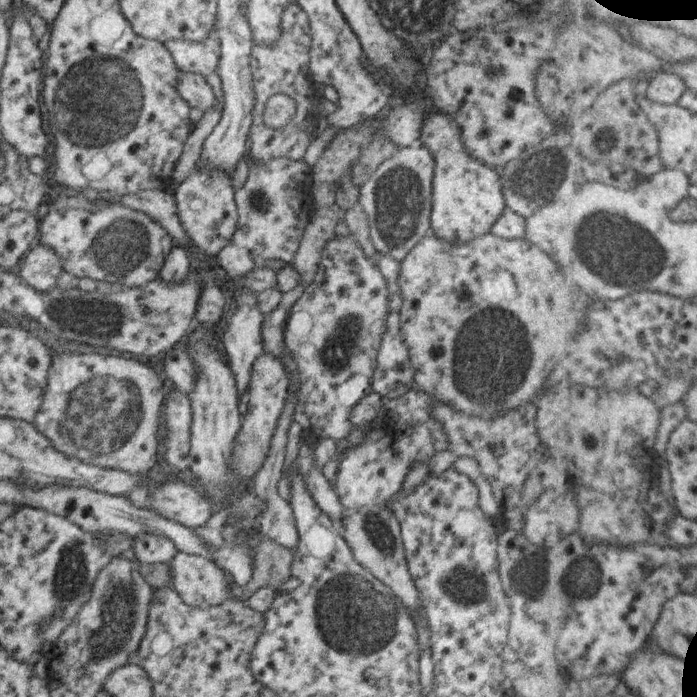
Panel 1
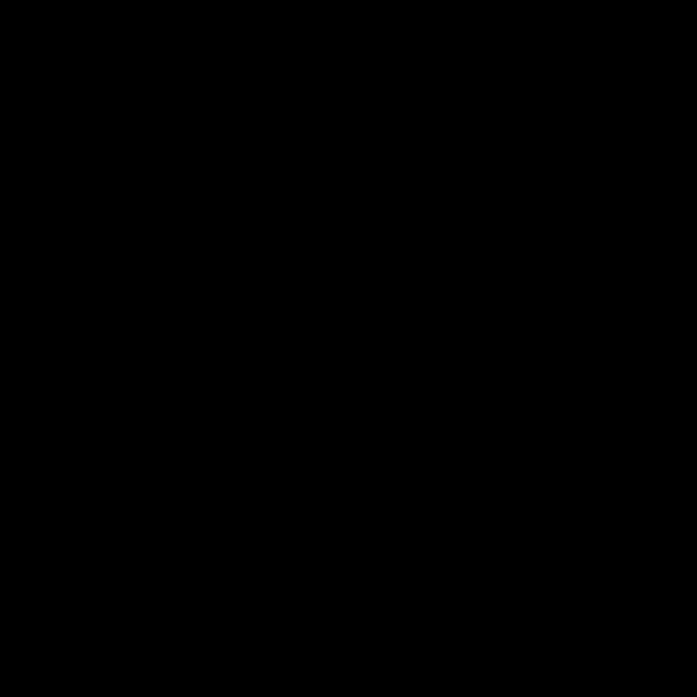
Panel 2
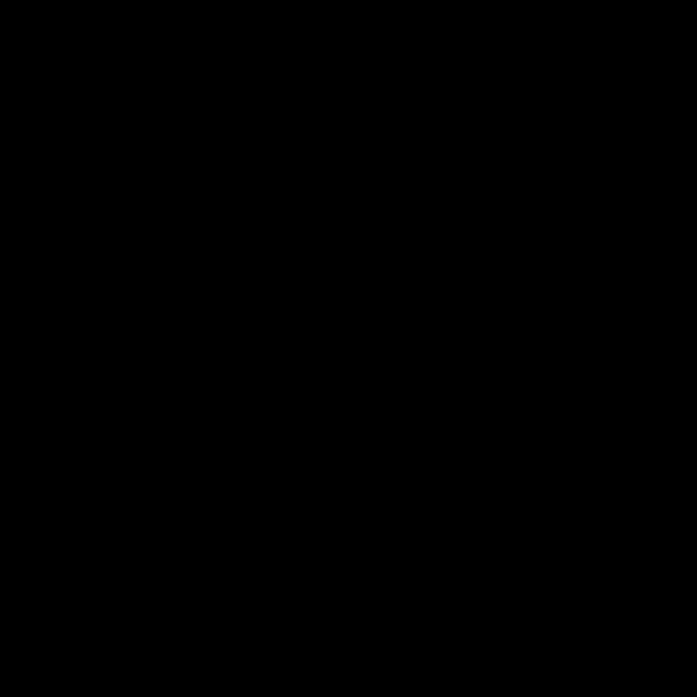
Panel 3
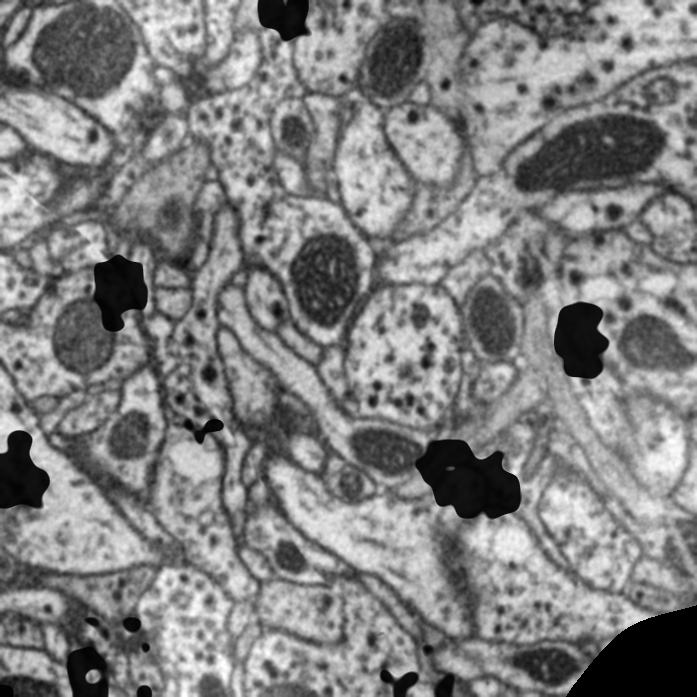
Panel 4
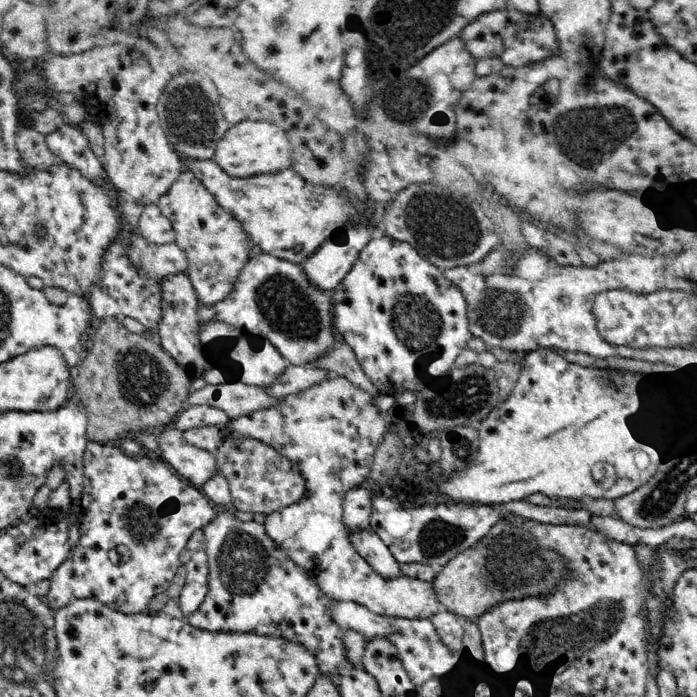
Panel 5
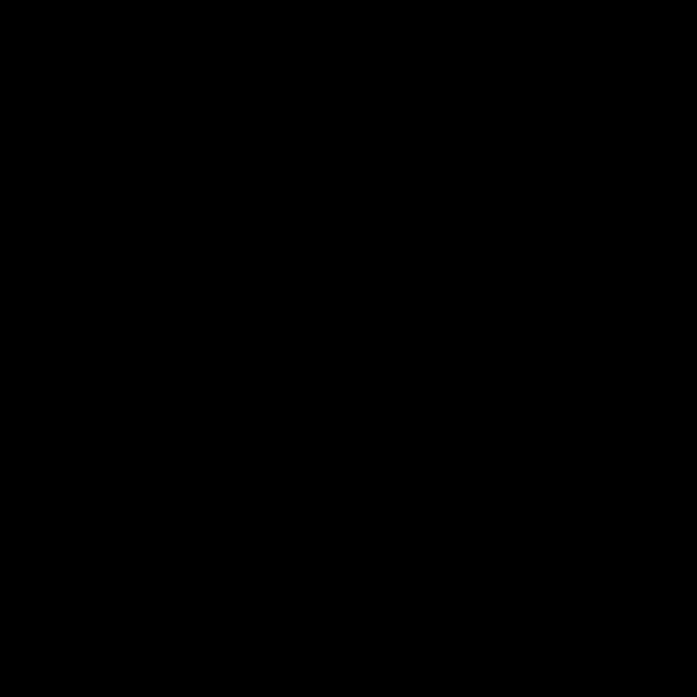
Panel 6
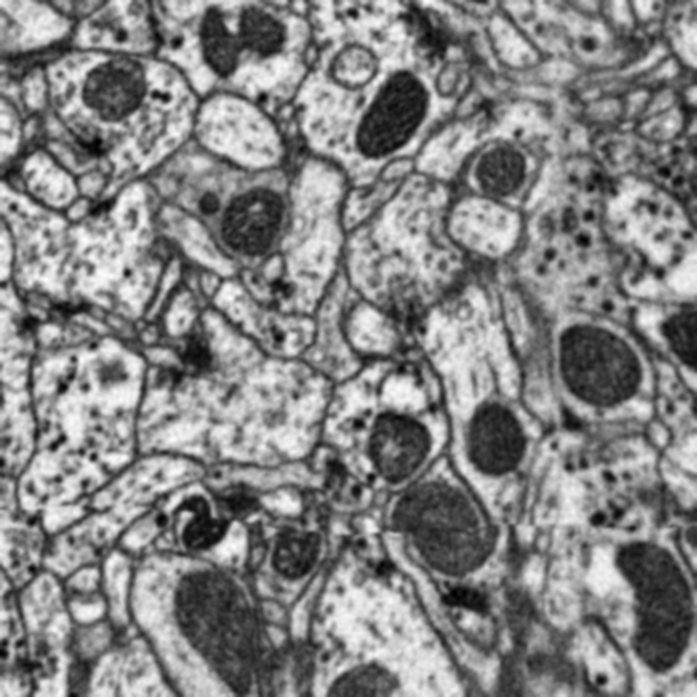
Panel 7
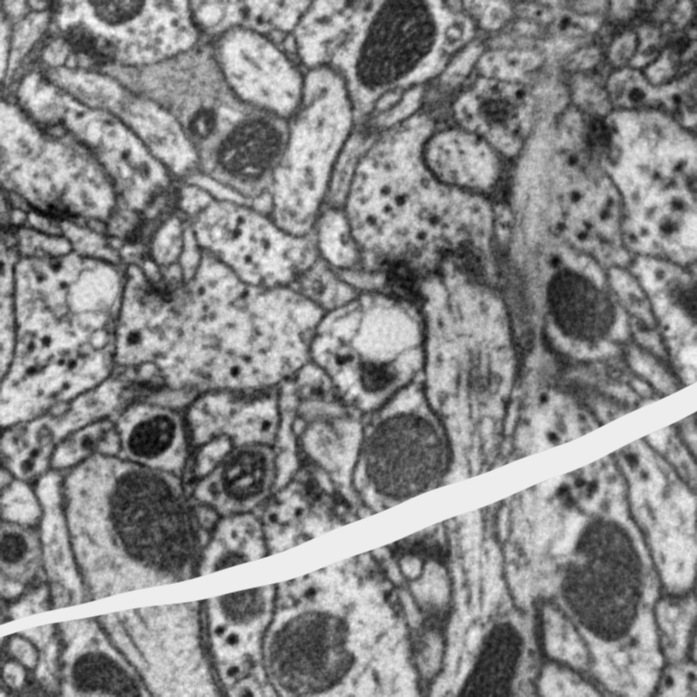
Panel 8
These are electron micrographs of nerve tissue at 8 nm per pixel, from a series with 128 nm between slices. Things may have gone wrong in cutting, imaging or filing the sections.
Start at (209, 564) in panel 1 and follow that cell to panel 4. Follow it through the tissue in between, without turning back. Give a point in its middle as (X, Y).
(316, 613)

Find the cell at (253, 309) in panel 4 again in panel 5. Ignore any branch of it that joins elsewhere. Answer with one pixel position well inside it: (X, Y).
(252, 360)

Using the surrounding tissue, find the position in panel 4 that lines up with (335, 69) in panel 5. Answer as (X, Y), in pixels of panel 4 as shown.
(527, 131)

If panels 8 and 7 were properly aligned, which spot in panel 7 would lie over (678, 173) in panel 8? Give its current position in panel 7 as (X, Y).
(688, 225)

